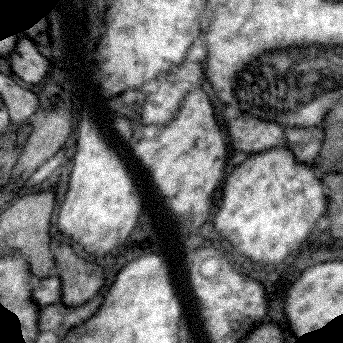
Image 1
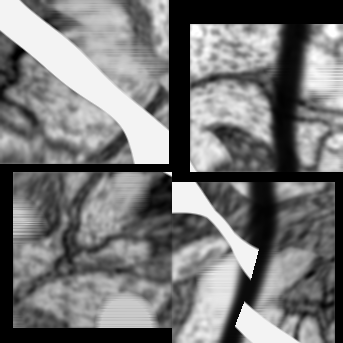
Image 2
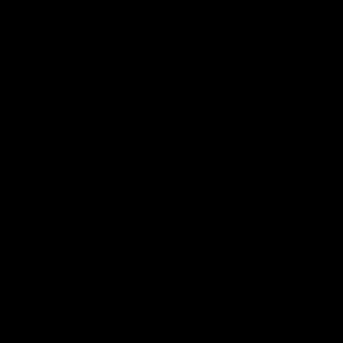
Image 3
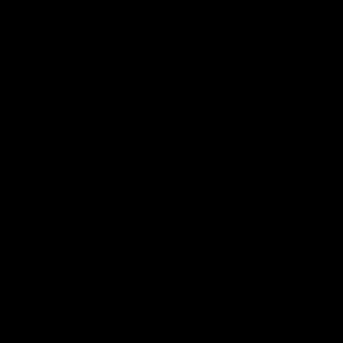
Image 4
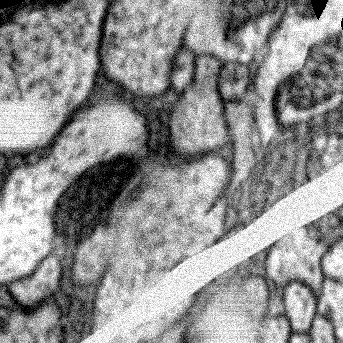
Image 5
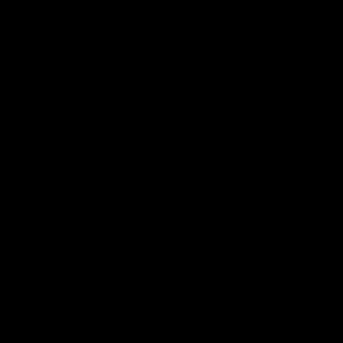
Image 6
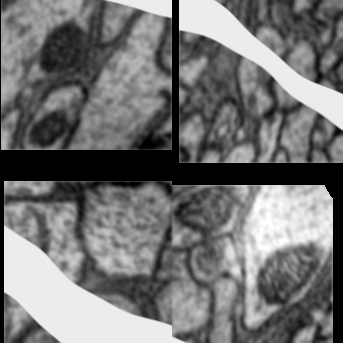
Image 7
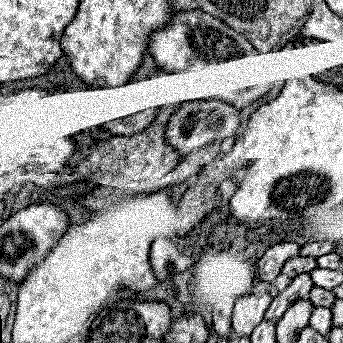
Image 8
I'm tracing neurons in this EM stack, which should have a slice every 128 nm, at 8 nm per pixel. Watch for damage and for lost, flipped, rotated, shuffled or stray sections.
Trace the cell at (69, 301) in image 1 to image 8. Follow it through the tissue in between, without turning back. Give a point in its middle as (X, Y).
(130, 164)

